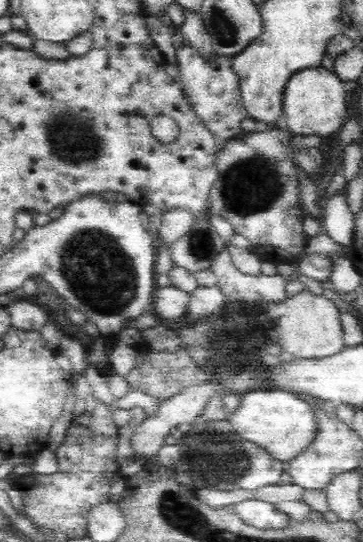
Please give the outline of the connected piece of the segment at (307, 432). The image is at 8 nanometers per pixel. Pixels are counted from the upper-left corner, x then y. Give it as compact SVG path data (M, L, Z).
M284 389L276 391L250 391L239 398L239 403L226 412L224 423L229 433L246 442L252 442L275 459L292 460L300 449L312 439L312 416L308 414L309 399Z

